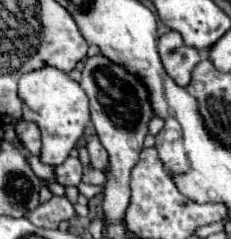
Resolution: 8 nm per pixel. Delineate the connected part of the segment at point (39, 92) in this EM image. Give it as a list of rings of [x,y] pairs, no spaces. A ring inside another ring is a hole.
[[[43,66],[19,78],[19,98],[23,100],[23,120],[35,122],[43,136],[41,162],[49,166],[63,164],[89,122],[89,98],[79,82],[55,66]]]

